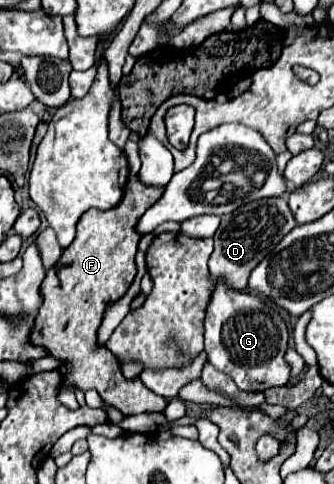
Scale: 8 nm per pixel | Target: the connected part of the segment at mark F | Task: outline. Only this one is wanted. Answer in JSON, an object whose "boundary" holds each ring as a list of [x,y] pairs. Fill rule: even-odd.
{"boundary":[[[131,177],[125,197],[117,207],[109,211],[91,209],[81,215],[73,243],[63,249],[59,265],[53,265],[43,279],[43,285],[39,289],[43,305],[39,307],[31,329],[31,345],[47,349],[51,357],[61,361],[59,371],[63,377],[63,387],[81,391],[95,389],[105,405],[119,409],[123,415],[139,415],[145,411],[163,413],[167,405],[165,399],[147,389],[139,377],[123,377],[119,359],[97,341],[97,331],[101,327],[105,309],[127,293],[137,275],[135,253],[141,235],[135,231],[135,223],[161,193],[163,189],[147,187],[139,183],[137,177]],[[109,379],[115,379],[113,389],[107,385]]]}

